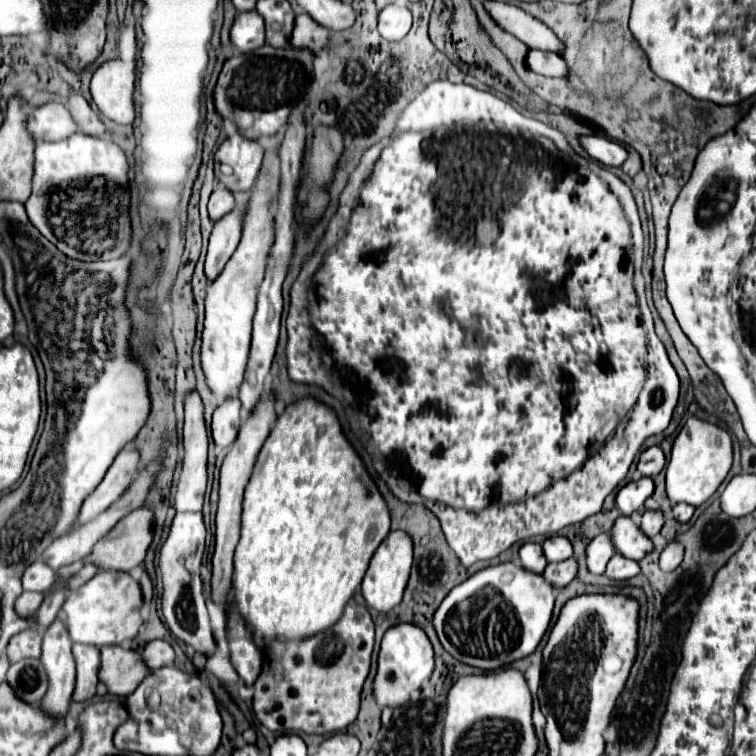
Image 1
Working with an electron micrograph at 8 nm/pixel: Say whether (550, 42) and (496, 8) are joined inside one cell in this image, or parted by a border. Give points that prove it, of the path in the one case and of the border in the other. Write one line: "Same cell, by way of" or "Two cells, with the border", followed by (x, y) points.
Same cell, by way of (523, 21)

